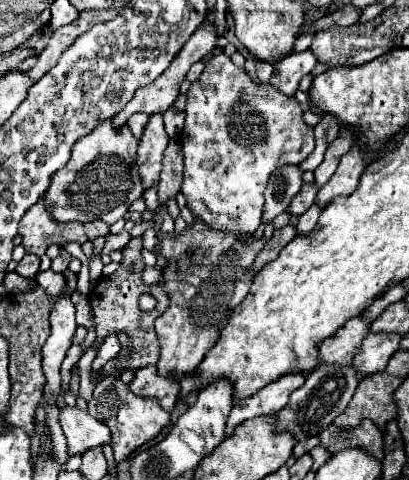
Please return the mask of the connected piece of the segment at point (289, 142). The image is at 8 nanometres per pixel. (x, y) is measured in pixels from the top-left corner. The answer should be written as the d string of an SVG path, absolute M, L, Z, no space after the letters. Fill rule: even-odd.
M225 53L213 55L201 77L187 91L185 107L185 127L181 131L181 145L185 155L185 175L183 175L183 195L187 197L187 207L191 213L213 225L215 229L227 229L233 233L253 233L263 215L263 191L267 187L267 177L287 163L303 163L315 149L313 127L303 121L303 109L295 97L283 95L269 83L255 83L245 69L237 67Z

